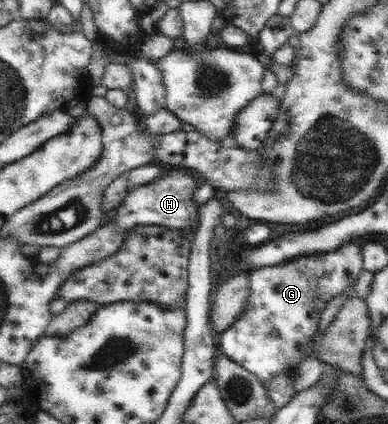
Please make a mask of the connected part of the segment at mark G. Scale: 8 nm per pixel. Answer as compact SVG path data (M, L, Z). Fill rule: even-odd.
M346 242L339 249L325 252L324 255L305 255L281 265L263 266L249 271L251 293L247 301L247 311L234 325L219 334L220 353L255 374L265 387L275 374L297 369L299 363L309 354L309 344L318 332L320 316L327 302L340 295L347 286L355 285L359 273L364 269L361 249L360 245Z

